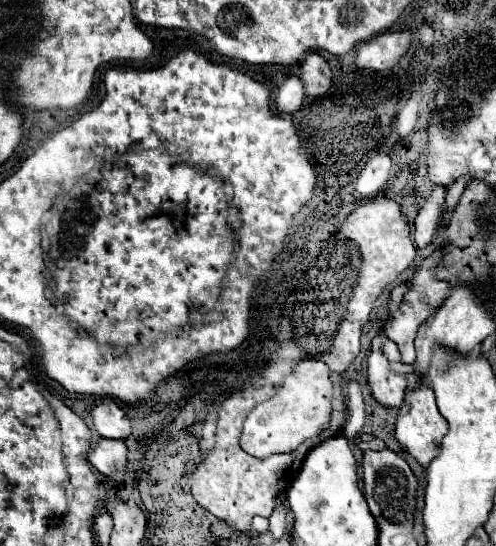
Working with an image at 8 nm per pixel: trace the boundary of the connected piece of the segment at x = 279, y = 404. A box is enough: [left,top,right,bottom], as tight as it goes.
[241,359,333,459]

